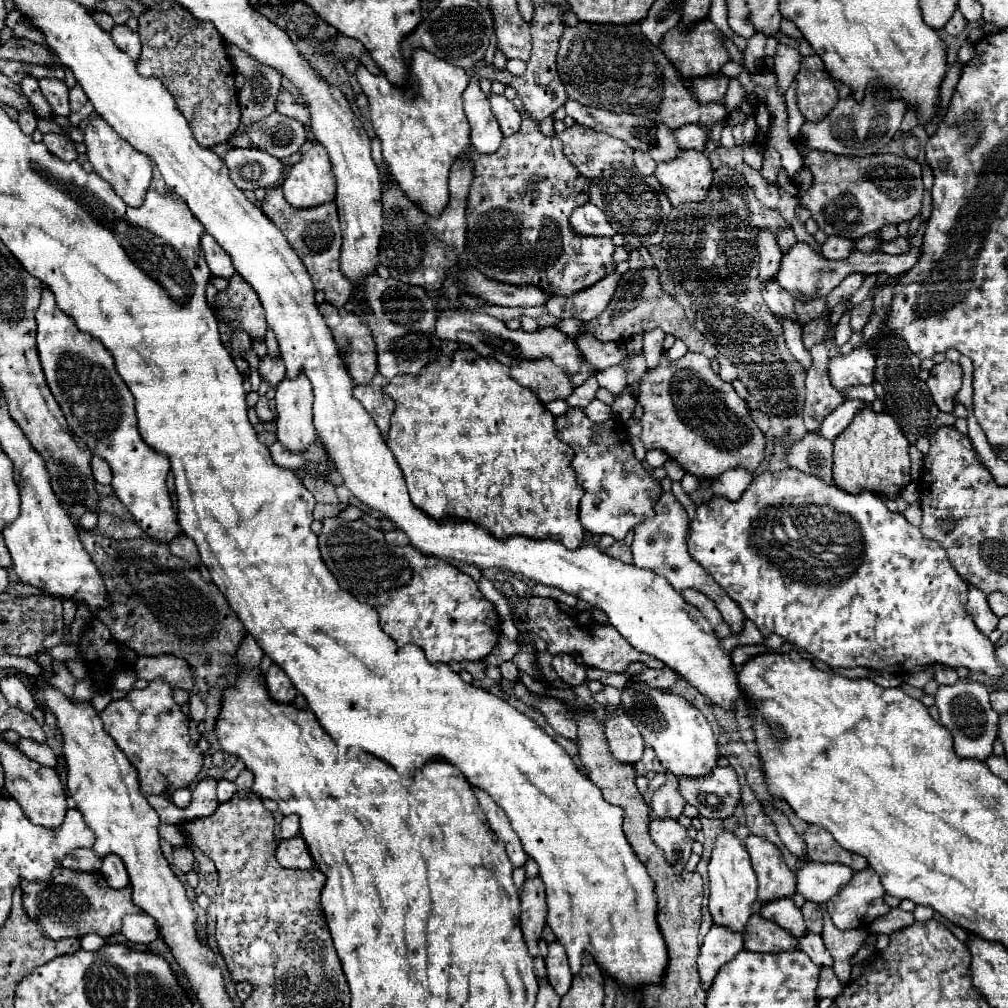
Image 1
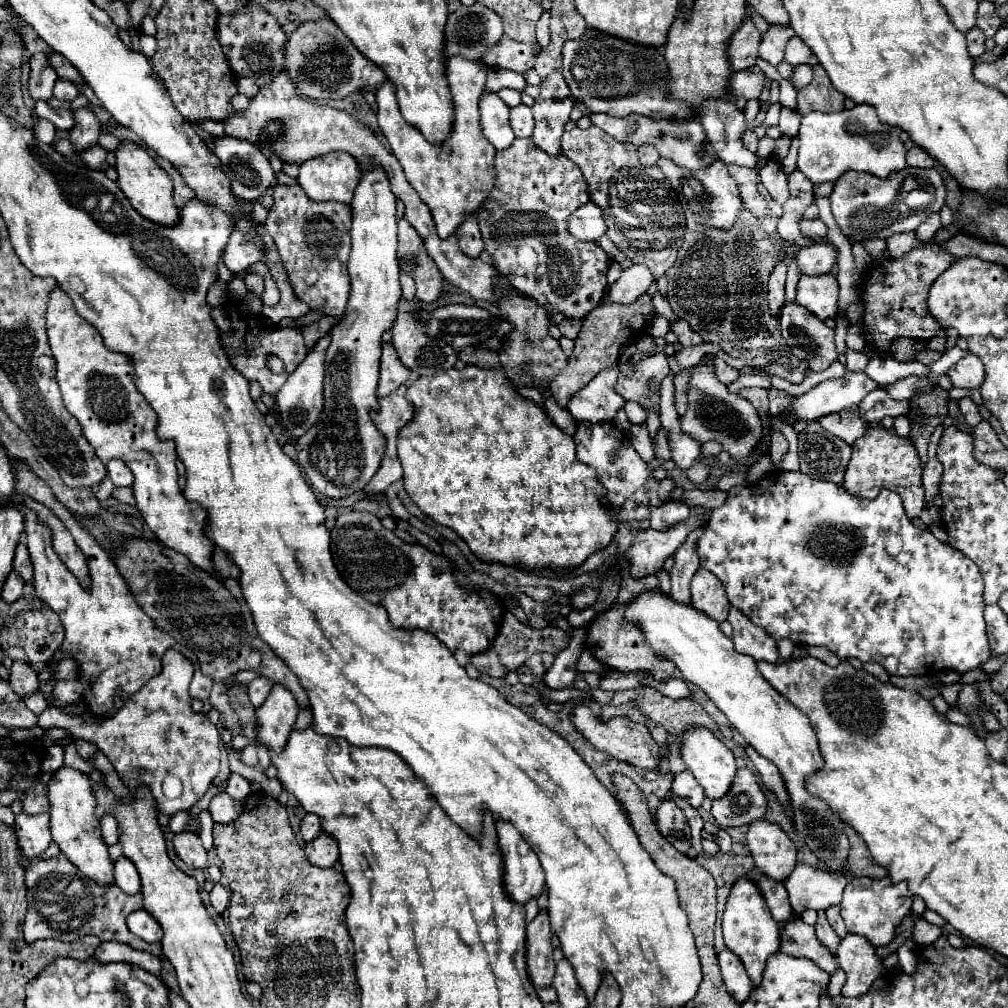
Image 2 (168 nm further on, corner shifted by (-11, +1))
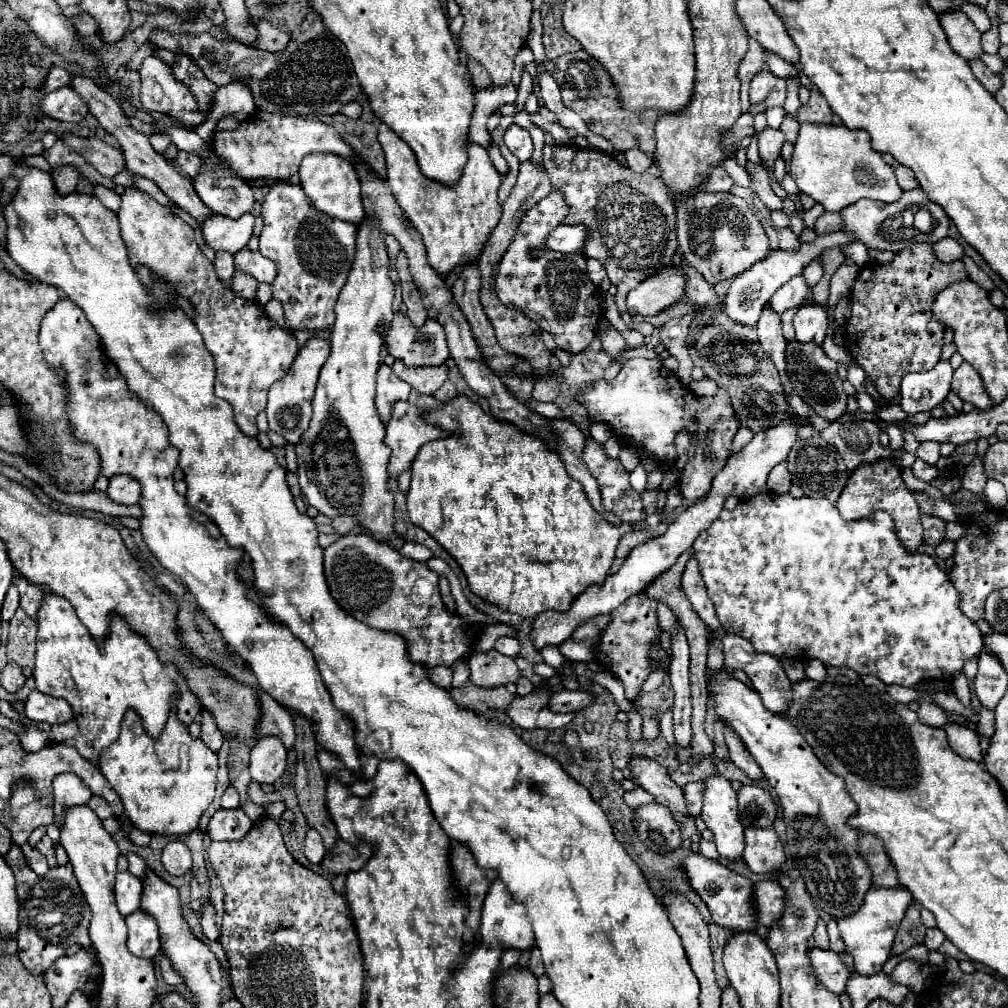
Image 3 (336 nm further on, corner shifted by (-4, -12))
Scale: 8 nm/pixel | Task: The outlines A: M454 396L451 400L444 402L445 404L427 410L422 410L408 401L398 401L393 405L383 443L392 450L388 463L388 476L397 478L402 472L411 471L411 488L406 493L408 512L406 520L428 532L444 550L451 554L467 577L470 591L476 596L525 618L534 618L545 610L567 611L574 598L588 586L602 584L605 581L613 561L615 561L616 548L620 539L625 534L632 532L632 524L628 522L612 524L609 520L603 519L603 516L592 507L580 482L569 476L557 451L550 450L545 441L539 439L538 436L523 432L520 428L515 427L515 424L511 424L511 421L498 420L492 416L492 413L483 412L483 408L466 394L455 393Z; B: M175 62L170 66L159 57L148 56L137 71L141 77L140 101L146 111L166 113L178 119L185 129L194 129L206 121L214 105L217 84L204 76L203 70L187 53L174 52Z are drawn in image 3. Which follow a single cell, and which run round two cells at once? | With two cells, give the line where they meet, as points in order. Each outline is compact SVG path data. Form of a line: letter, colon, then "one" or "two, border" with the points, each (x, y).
A: two, border (423, 410), (421, 418), (435, 425), (445, 435), (425, 443), (413, 457), (410, 469)
B: two, border (170, 66), (172, 75), (186, 87), (193, 96), (197, 108), (206, 115)

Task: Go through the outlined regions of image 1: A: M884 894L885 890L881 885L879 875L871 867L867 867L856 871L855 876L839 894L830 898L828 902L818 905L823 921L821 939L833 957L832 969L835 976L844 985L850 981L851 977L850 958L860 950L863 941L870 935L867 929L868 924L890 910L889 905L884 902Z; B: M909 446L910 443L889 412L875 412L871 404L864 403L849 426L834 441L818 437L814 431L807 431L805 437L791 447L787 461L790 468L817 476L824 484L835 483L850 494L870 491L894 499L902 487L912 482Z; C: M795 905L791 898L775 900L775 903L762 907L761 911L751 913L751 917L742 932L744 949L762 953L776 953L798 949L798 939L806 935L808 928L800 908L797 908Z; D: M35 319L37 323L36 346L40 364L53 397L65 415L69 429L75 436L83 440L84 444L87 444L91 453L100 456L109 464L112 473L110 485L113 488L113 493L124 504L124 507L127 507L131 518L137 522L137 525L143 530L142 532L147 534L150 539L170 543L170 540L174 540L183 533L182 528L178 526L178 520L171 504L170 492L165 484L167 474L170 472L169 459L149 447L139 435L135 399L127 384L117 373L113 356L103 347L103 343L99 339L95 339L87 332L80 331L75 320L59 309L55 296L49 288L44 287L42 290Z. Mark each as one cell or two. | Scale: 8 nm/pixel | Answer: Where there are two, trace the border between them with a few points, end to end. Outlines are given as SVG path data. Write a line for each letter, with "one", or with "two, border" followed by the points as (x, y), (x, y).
A: two, border (826, 903), (830, 920), (839, 928), (866, 927)
B: two, border (832, 441), (831, 474), (834, 482)
C: two, border (760, 911), (764, 917), (783, 927), (797, 939)
D: one

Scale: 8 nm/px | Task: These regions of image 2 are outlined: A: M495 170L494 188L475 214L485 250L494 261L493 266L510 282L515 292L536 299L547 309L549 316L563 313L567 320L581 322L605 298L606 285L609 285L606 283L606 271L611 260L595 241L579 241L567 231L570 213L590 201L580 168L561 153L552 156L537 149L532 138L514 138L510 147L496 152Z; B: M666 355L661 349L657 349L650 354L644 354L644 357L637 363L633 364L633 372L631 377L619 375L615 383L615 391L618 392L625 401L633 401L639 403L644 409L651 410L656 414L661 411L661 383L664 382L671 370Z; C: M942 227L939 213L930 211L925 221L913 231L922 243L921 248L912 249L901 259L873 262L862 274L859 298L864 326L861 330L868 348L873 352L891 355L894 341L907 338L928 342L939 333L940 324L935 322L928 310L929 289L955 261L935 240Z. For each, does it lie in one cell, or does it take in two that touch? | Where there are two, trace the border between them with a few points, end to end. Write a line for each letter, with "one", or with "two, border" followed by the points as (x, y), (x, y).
A: one
B: one
C: one

